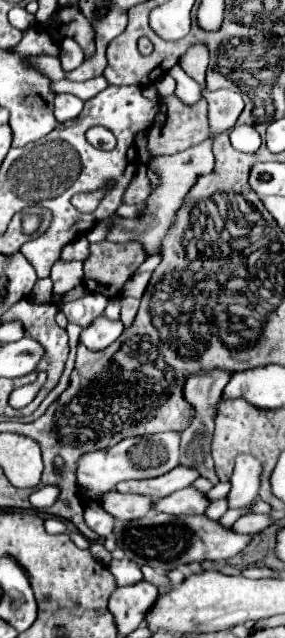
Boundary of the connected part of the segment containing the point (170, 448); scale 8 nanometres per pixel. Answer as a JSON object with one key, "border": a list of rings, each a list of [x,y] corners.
{"border":[[[170,431],[170,433],[154,433],[144,437],[130,437],[126,441],[120,441],[112,449],[84,453],[76,465],[78,489],[88,499],[96,499],[102,493],[114,489],[120,481],[160,477],[178,465],[178,455],[180,455],[178,443],[180,443],[180,433]]]}

